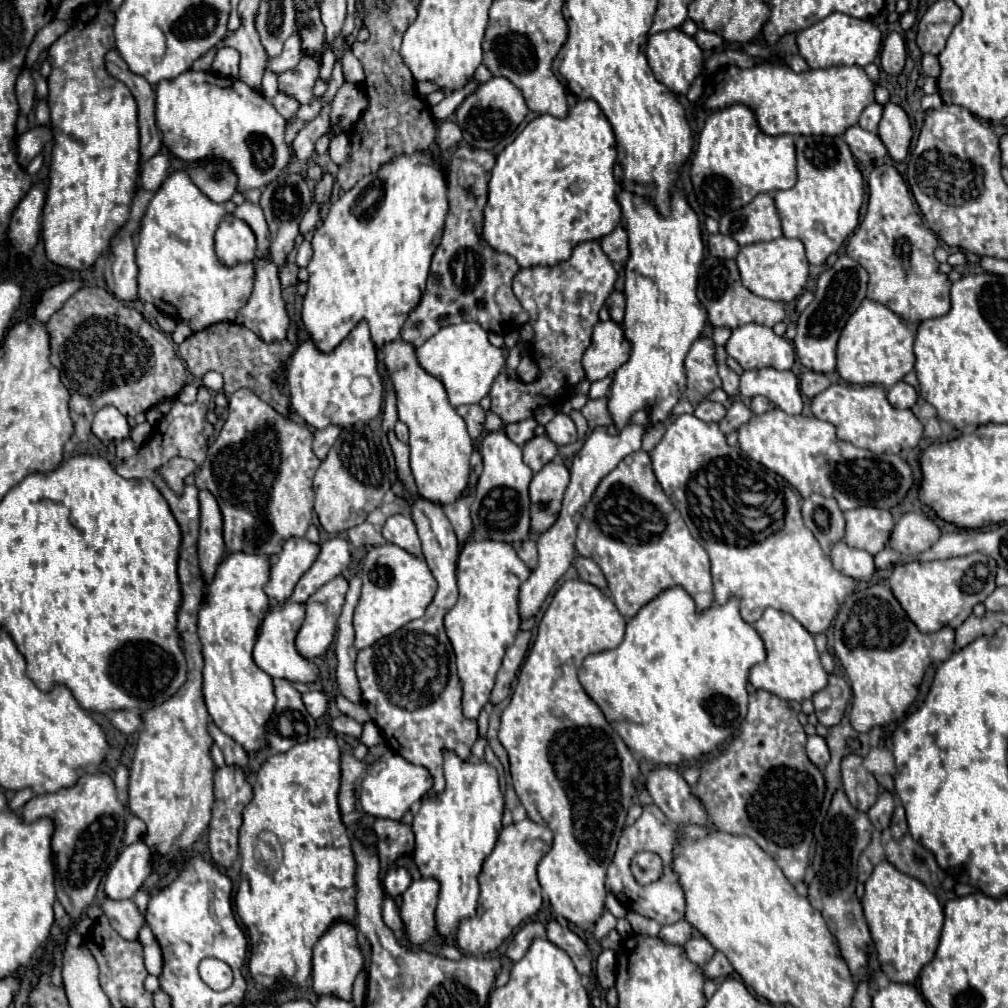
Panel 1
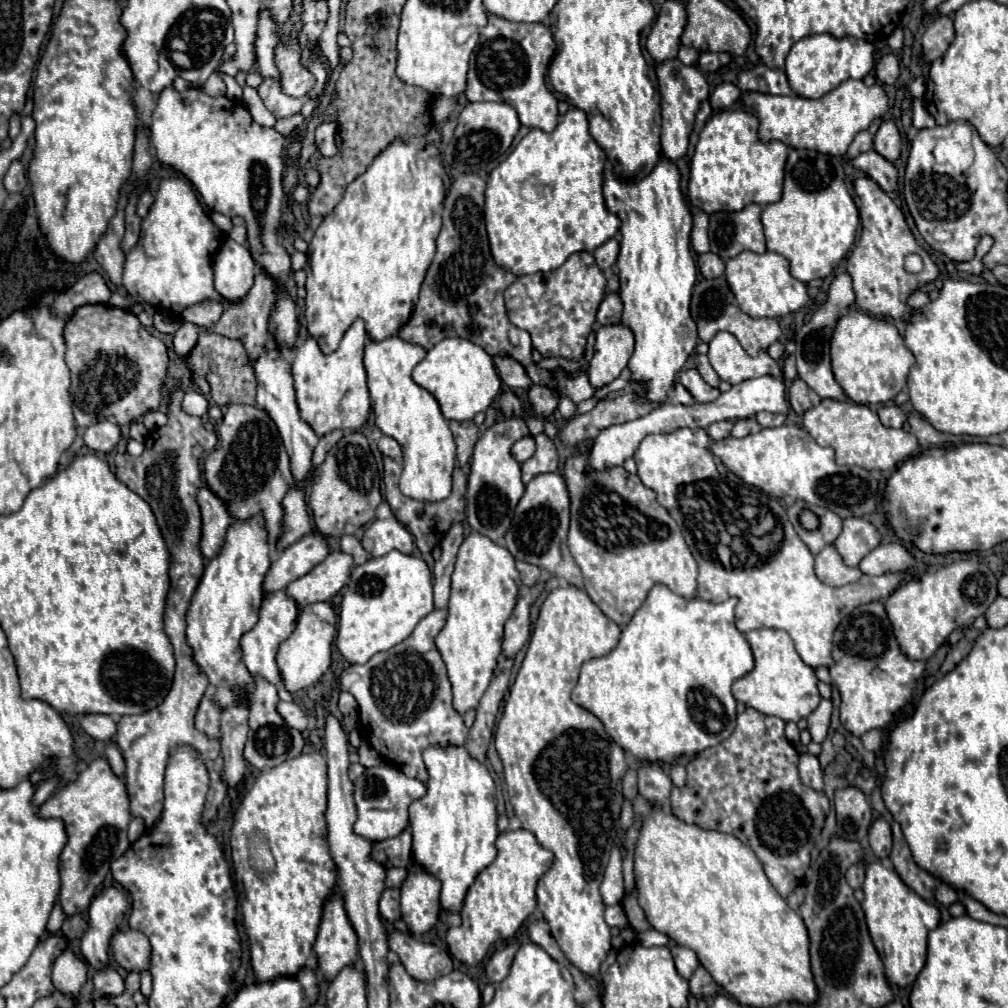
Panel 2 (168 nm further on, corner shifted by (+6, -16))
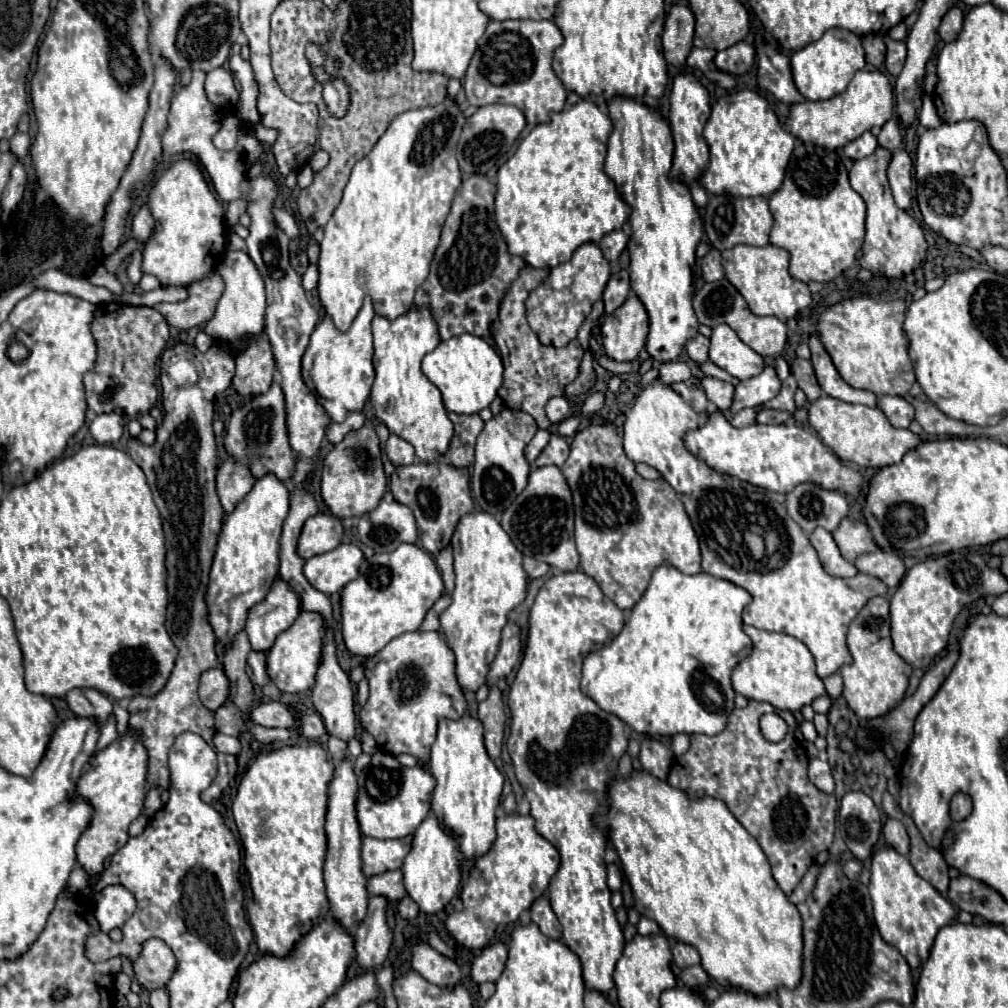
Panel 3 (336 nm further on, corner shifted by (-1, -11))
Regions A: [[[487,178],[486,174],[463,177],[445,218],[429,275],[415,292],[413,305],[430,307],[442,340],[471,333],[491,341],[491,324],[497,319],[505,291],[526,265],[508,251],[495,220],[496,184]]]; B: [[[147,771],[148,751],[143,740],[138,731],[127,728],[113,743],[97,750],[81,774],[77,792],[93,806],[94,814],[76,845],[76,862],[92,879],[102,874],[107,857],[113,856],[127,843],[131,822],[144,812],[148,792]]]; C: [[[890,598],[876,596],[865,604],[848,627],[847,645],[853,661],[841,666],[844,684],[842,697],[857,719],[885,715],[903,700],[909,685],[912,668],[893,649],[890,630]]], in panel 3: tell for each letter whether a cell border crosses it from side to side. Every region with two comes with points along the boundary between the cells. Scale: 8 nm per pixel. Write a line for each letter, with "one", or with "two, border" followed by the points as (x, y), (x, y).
A: one
B: one
C: one

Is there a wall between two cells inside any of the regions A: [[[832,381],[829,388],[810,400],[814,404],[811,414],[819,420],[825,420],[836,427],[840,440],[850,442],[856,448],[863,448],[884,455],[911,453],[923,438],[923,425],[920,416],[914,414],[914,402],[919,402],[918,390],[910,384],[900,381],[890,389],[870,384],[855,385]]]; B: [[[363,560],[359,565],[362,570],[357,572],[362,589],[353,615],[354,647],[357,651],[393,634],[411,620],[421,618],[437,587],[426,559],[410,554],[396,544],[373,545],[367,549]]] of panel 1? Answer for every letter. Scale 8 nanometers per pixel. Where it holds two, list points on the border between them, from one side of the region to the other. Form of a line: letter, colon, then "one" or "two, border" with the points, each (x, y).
A: two, border (886, 390), (886, 396), (891, 405), (900, 409), (913, 409)
B: one

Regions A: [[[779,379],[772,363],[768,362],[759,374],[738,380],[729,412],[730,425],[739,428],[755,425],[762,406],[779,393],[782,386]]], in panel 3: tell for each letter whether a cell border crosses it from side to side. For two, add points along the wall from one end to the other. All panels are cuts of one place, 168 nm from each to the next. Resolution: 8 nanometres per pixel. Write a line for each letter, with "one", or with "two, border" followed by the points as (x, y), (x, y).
A: two, border (761, 406), (755, 405), (741, 408), (730, 415)

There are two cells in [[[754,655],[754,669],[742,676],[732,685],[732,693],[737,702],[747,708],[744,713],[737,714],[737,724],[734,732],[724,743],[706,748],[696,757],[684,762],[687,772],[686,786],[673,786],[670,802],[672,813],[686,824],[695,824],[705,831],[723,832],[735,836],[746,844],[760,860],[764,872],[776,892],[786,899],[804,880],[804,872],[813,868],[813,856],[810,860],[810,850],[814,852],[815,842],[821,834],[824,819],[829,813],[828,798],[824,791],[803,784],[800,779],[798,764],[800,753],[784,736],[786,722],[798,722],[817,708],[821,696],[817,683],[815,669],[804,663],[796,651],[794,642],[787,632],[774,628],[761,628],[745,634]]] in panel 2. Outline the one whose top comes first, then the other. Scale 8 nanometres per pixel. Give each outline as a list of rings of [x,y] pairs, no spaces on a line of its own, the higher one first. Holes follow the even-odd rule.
[[[761,628],[745,634],[754,655],[754,669],[732,685],[737,702],[755,708],[767,716],[777,716],[784,722],[798,722],[817,708],[821,696],[815,669],[804,663],[787,632],[774,628]]]
[[[755,708],[737,714],[737,724],[734,732],[724,743],[706,748],[696,757],[684,762],[687,772],[686,786],[673,786],[670,802],[672,813],[686,824],[695,824],[705,831],[723,832],[735,836],[746,844],[760,860],[764,872],[776,892],[786,899],[804,880],[804,872],[813,868],[813,856],[810,860],[810,850],[814,852],[815,842],[821,834],[824,819],[829,813],[828,798],[824,791],[803,784],[800,779],[798,764],[800,753],[784,736],[786,722],[777,716],[767,716]]]

